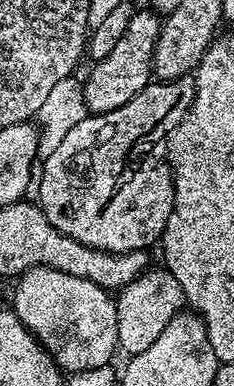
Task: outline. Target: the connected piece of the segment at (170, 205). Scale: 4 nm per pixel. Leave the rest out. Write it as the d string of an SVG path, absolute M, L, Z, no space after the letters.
M193 75L175 80L151 82L132 102L124 102L111 112L88 114L60 142L57 150L45 157L42 177L37 177L37 203L60 234L89 248L105 252L141 252L162 239L168 218L174 209L174 178L170 175L168 141L170 132L184 118L194 101Z

